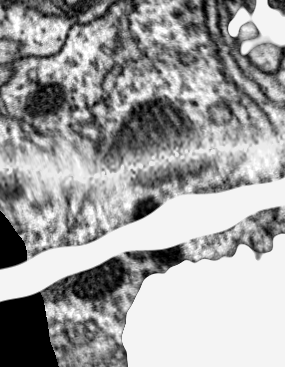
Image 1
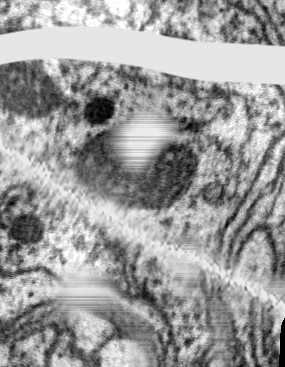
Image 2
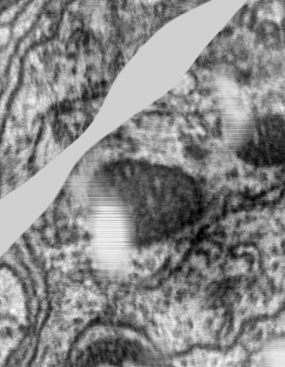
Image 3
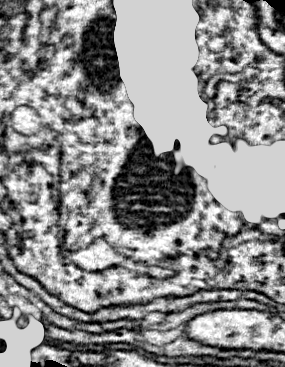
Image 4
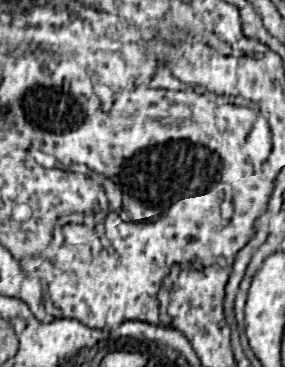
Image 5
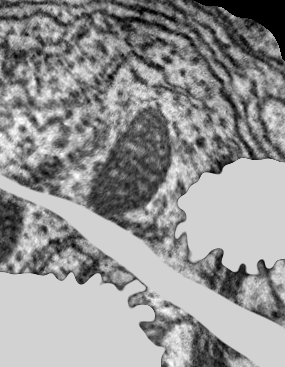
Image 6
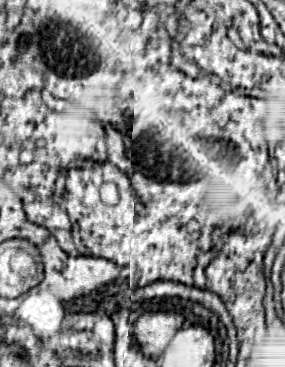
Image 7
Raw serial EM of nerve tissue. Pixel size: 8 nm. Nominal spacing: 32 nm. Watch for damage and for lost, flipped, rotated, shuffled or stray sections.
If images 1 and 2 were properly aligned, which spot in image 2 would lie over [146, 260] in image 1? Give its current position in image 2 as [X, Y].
[79, 101]

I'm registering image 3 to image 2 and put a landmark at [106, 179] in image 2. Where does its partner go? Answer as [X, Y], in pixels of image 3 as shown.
[168, 225]

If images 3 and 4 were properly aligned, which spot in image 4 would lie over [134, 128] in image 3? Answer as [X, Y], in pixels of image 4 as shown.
[78, 179]

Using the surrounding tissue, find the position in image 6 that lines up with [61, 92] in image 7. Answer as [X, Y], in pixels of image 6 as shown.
[18, 264]

